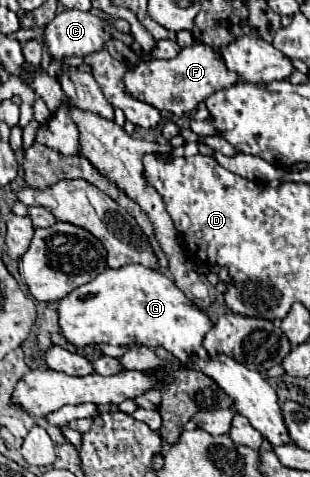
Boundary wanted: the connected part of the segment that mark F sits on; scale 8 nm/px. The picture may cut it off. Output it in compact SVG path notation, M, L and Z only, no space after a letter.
M194 43L192 47L182 49L174 59L162 59L162 61L150 59L150 61L142 61L134 67L128 67L122 81L124 81L126 93L130 93L134 99L144 101L144 103L156 107L158 111L168 111L168 113L174 113L180 117L180 115L196 109L196 105L200 101L204 101L210 93L234 85L238 81L238 75L230 73L222 65L218 53L212 47Z

